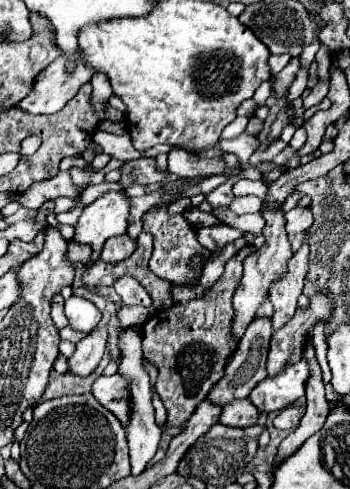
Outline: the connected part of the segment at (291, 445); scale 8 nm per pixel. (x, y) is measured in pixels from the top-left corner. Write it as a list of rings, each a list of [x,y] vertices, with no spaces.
[[[308,341],[308,349],[304,353],[304,357],[310,361],[310,369],[312,369],[312,377],[308,379],[308,389],[306,389],[306,413],[300,421],[300,425],[280,443],[278,447],[278,455],[276,455],[276,461],[272,465],[272,471],[280,465],[280,461],[284,461],[286,457],[294,455],[300,445],[312,437],[326,421],[328,417],[328,411],[330,411],[330,405],[324,397],[324,383],[322,383],[322,371],[318,367],[318,361],[316,361],[316,355],[314,355],[314,347],[312,347],[312,341]]]

